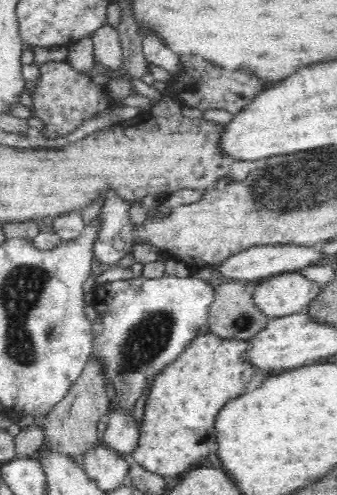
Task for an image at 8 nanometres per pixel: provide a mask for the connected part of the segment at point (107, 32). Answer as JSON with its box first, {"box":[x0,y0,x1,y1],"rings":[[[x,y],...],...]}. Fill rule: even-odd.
{"box":[93,22,123,75],"rings":[[[106,22],[96,31],[93,31],[93,54],[95,61],[110,72],[111,75],[122,73],[123,51],[121,50],[121,39],[116,27]]]}

